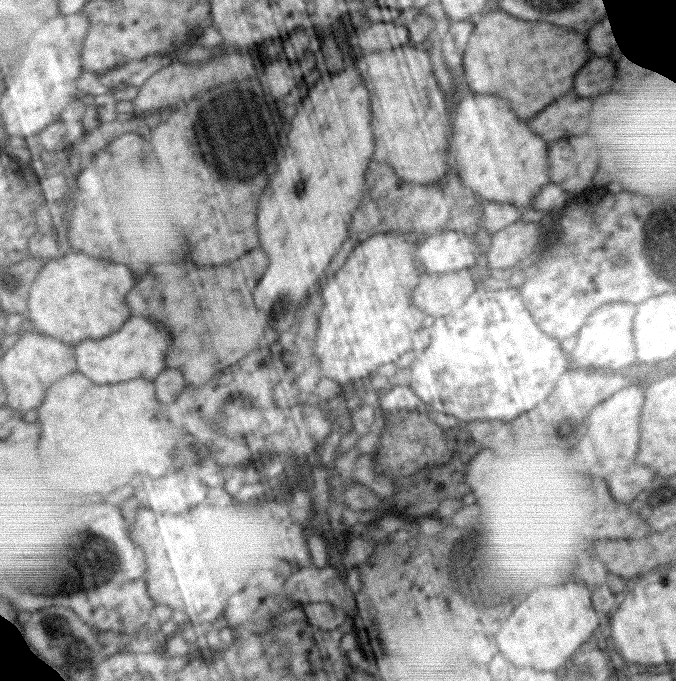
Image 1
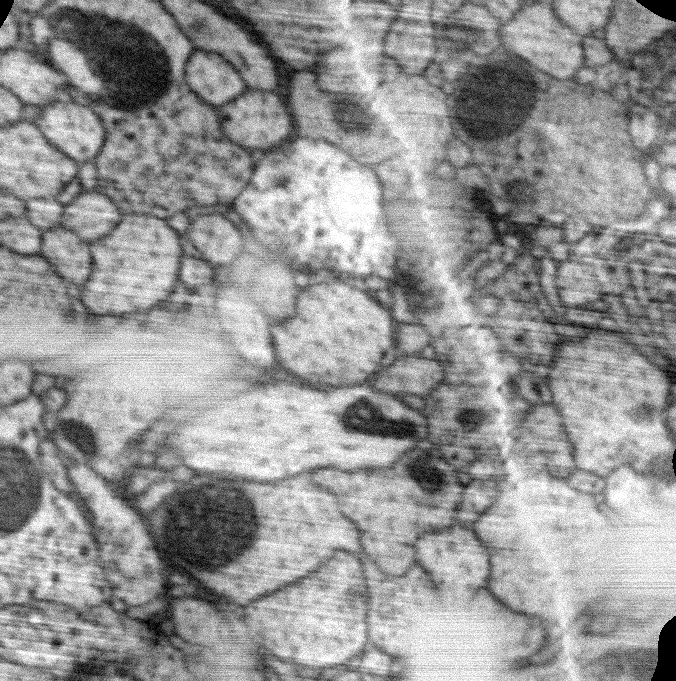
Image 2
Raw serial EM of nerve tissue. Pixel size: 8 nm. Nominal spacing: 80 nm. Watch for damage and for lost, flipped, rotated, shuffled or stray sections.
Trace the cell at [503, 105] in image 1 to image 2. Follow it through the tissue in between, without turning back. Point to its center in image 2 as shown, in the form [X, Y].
[136, 268]

